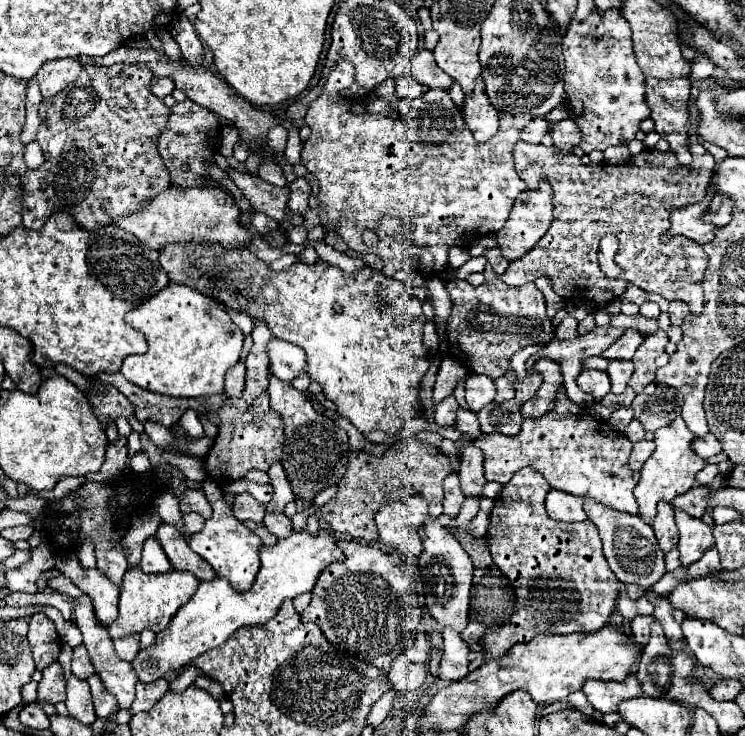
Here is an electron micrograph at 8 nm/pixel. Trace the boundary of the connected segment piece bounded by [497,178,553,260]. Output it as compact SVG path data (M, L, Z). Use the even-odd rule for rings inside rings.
M542 178L541 185L537 190L525 190L525 192L519 194L519 198L515 200L515 204L511 208L511 214L509 214L505 226L497 232L497 244L499 244L499 248L501 248L501 252L503 252L503 256L507 260L521 258L547 232L547 228L549 228L549 224L553 220L552 198L552 188L545 178Z

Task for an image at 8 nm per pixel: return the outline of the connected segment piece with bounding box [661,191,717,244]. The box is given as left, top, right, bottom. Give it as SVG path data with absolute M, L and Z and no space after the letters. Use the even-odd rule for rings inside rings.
M709 191L699 204L693 204L693 206L681 208L681 210L673 210L671 228L662 236L662 241L666 242L674 235L681 235L685 238L693 238L699 244L711 242L715 238L717 226L705 222L703 214L709 211L713 196L713 192Z

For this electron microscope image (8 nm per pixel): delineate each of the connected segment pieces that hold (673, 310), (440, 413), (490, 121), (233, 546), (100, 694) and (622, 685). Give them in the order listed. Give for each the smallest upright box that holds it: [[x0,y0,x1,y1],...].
[[669,302,689,326],[435,394,459,426],[463,78,499,142],[189,480,263,590],[87,676,117,718],[583,672,643,714]]

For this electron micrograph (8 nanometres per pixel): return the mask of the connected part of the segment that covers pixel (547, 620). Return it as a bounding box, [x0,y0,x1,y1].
[479,470,621,662]

